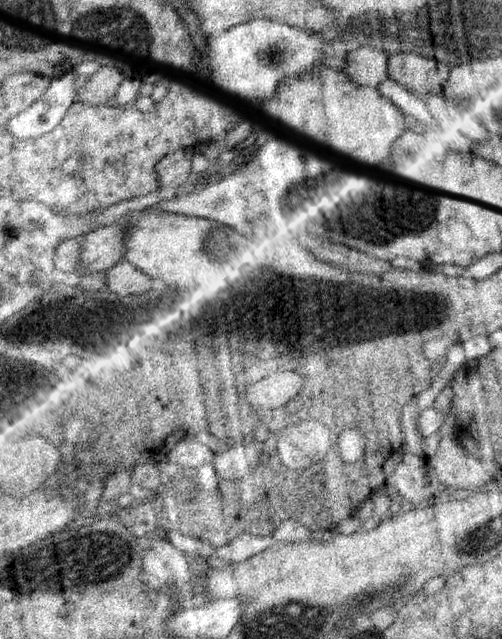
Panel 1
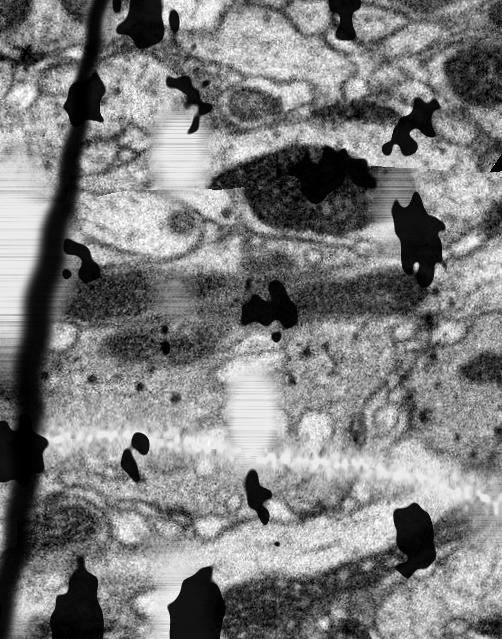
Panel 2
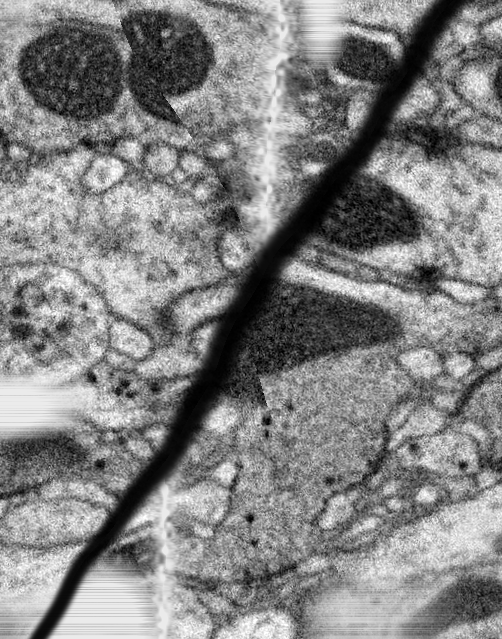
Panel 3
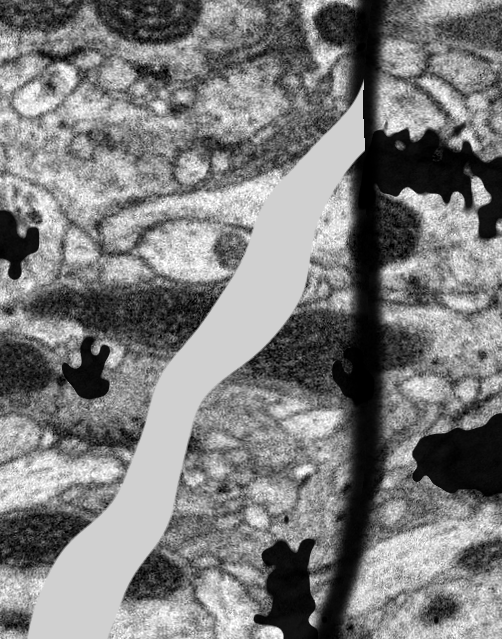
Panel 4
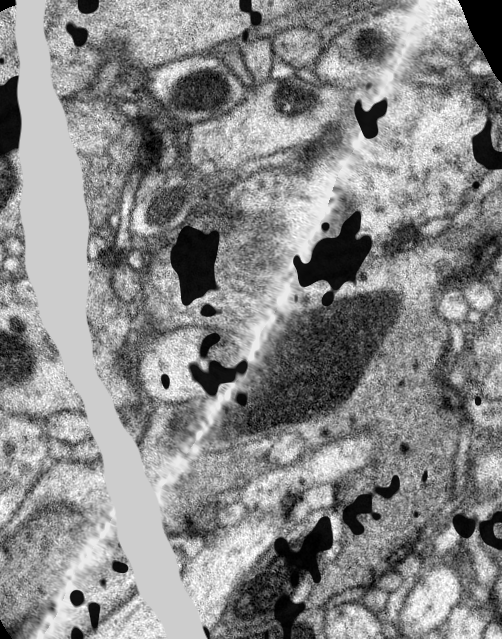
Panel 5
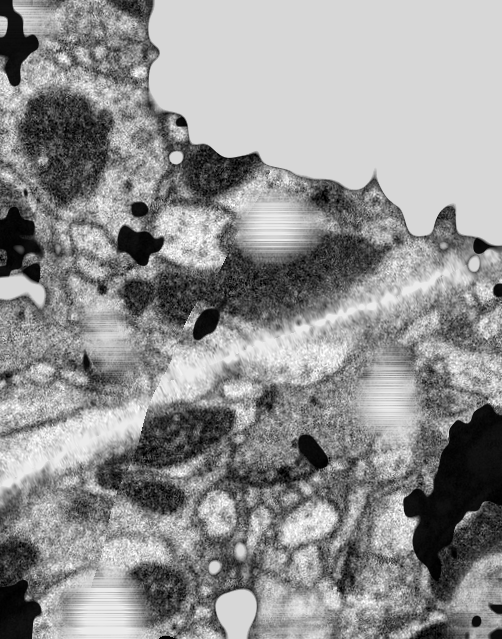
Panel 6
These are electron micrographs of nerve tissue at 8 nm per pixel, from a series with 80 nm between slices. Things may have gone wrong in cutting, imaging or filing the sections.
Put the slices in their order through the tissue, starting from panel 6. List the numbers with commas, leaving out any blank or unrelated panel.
6, 5, 3, 4, 1, 2

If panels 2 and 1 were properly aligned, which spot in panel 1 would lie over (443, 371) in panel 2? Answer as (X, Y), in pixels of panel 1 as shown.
(477, 384)

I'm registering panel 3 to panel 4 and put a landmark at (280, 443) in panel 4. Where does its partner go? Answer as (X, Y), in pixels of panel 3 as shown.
(213, 442)

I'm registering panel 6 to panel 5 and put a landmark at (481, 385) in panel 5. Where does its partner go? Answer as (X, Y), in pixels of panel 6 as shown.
(442, 368)

